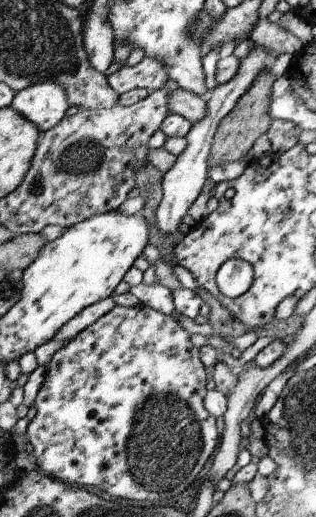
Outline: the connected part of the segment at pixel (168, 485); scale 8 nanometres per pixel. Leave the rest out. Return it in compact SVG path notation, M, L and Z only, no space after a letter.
M142 303L129 308L116 305L108 313L79 332L66 346L57 351L52 360L47 363L44 381L33 404L37 412L32 421L29 422L25 435L38 469L51 478L56 478L58 481L70 485L80 484L82 487L94 485L96 489L104 490L104 493L107 493L110 497L132 499L132 501L144 501L144 499L160 501L164 497L174 497L174 495L182 493L188 485L192 485L198 471L206 465L212 451L218 447L218 441L220 441L220 433L218 433L218 427L216 427L218 423L205 408L204 399L206 395L206 371L204 371L200 349L190 342L190 334L182 329L174 318Z

